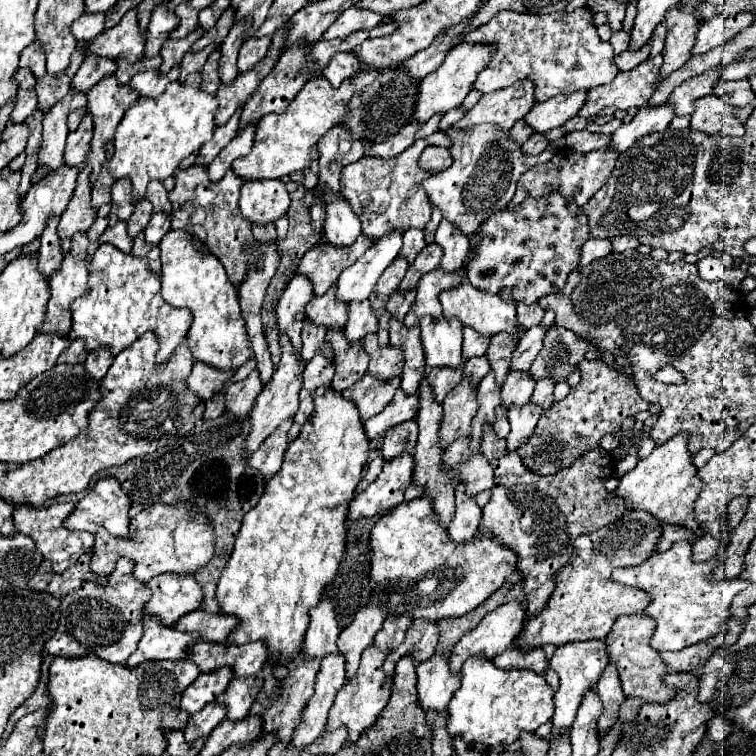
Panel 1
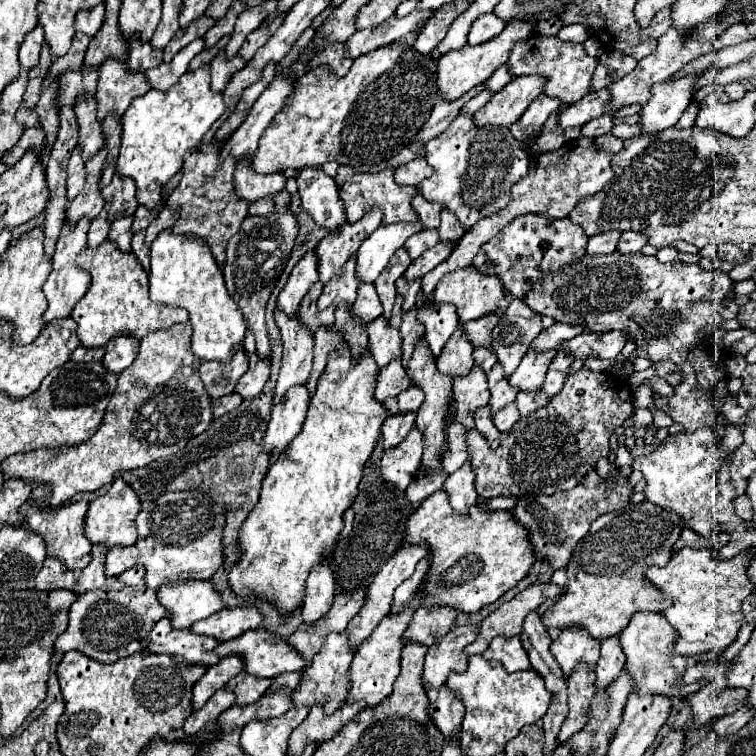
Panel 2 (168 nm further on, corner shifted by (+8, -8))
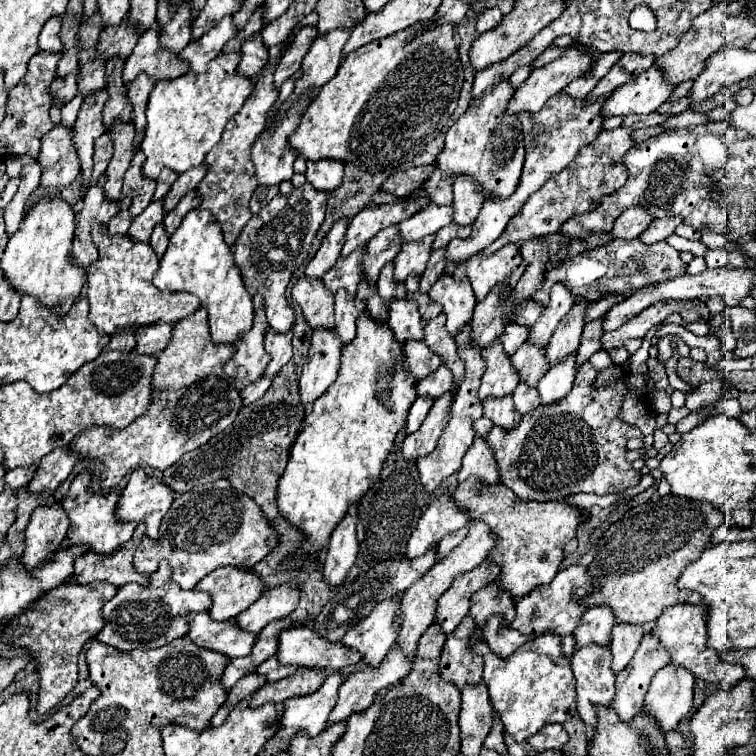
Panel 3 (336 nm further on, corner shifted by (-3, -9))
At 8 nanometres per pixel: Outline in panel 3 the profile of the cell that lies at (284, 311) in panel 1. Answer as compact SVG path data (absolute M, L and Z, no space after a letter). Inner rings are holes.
M341 218L331 226L327 236L323 238L321 248L317 250L313 260L307 264L307 270L305 270L307 278L321 278L323 272L327 272L327 268L331 268L335 260L341 256L347 224L349 224L349 218Z

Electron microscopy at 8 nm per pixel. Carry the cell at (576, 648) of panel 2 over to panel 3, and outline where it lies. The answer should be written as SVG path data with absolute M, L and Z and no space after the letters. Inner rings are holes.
M591 606L583 614L583 624L573 632L577 638L577 646L599 644L607 646L611 642L611 628L615 624L615 616L607 606Z

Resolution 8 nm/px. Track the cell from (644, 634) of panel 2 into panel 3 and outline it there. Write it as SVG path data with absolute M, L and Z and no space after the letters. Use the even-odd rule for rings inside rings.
M675 604L675 606L667 608L657 618L653 630L655 630L655 636L659 636L661 644L667 646L667 650L671 652L671 664L685 666L697 678L701 678L709 684L719 684L719 682L725 680L727 684L735 686L737 682L741 682L747 676L747 672L741 664L723 662L719 652L715 652L713 648L707 646L707 606L705 604L699 604L699 606Z

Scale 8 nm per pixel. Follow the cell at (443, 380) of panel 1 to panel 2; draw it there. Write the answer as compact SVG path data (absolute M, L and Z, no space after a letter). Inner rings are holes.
M458 327L456 335L452 335L452 339L446 343L440 359L436 359L436 369L442 375L464 377L474 367L472 351L474 347L468 343L468 339L464 339L464 333Z

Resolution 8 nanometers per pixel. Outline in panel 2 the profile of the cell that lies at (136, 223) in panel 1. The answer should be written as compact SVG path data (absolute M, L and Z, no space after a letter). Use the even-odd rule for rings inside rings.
M138 207L136 213L134 213L134 223L132 223L132 233L138 233L138 231L144 231L154 219L154 213L148 211L146 207Z

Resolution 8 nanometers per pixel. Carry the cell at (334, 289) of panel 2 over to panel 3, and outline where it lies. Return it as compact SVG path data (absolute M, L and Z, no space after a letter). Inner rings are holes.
M399 226L383 228L379 234L375 234L367 244L367 254L363 258L363 276L371 282L377 282L381 268L387 262L393 262L395 256L401 250L401 238L399 238Z

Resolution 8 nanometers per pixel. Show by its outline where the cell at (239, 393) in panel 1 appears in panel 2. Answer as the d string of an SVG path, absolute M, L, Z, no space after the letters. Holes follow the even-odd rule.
M256 355L250 357L250 369L246 375L240 377L234 393L238 393L244 401L260 395L266 381L270 377L270 359L258 359Z

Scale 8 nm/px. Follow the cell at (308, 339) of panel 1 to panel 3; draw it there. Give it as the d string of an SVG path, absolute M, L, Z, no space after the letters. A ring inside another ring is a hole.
M367 246L357 248L349 256L339 256L333 268L329 268L323 276L325 286L335 294L339 288L347 288L351 294L355 294L357 284L363 276L363 256L367 252Z

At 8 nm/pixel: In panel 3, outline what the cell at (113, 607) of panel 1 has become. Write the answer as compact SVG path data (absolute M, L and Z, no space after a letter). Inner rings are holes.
M163 560L159 564L159 570L151 574L149 586L141 584L127 584L121 586L117 596L109 600L103 608L105 616L105 628L95 636L105 644L111 644L113 648L119 648L123 652L141 648L161 648L163 644L169 644L175 638L183 638L189 632L189 620L185 618L189 612L203 612L211 608L211 596L207 592L199 590L183 590L179 584L171 578L171 566Z

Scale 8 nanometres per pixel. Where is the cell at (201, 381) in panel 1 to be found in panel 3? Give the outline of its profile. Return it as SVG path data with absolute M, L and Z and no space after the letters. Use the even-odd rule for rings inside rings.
M265 302L259 312L255 312L255 320L249 332L245 332L239 342L235 342L237 352L225 364L225 374L233 380L237 390L243 390L247 384L255 382L267 368L271 356L263 348L263 338L267 330L267 316L265 316Z

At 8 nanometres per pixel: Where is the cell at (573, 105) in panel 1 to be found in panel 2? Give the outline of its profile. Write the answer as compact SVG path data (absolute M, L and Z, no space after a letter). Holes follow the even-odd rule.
M600 89L600 91L592 91L588 93L584 99L568 105L566 109L558 111L558 125L562 129L566 127L578 127L588 123L594 117L604 115L604 103L608 103L608 91Z

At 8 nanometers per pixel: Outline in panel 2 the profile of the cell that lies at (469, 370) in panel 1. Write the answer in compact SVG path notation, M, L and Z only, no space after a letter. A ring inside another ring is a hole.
M476 349L472 357L474 357L474 363L482 367L484 373L488 373L496 363L496 355L492 355L492 349Z

